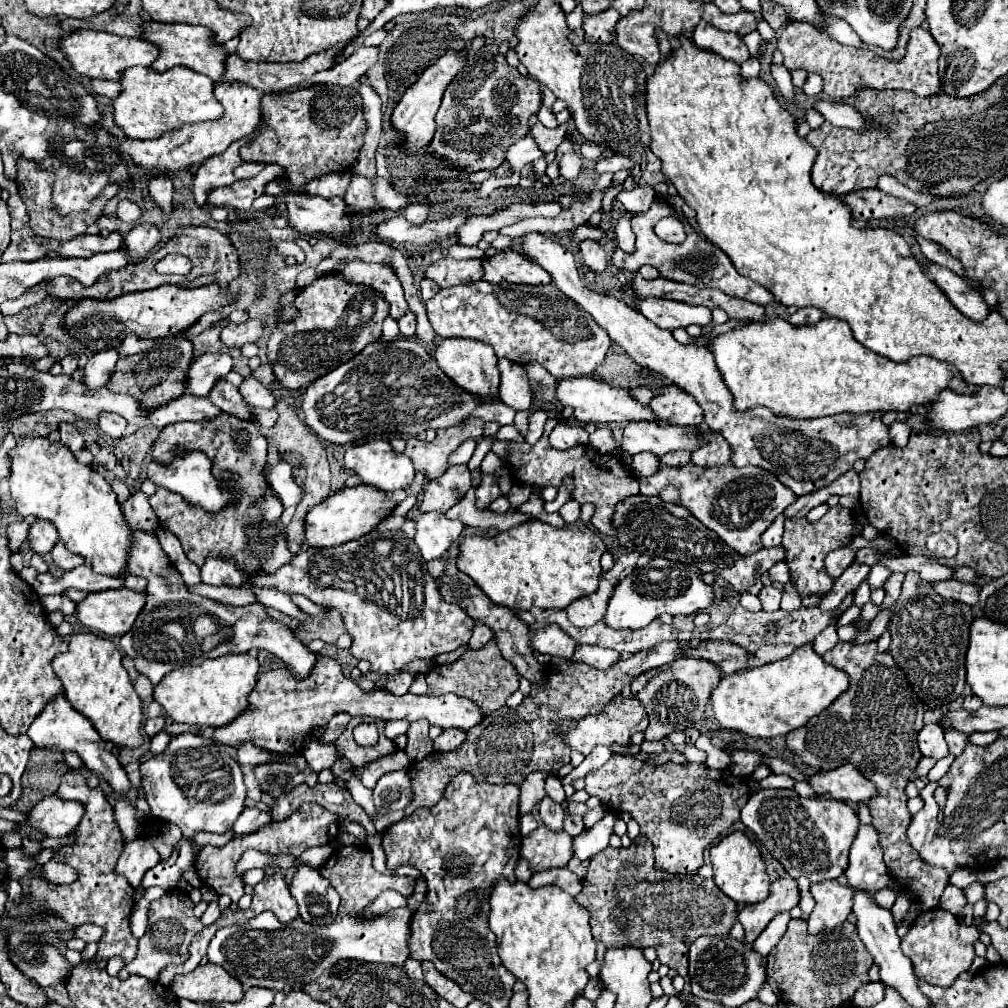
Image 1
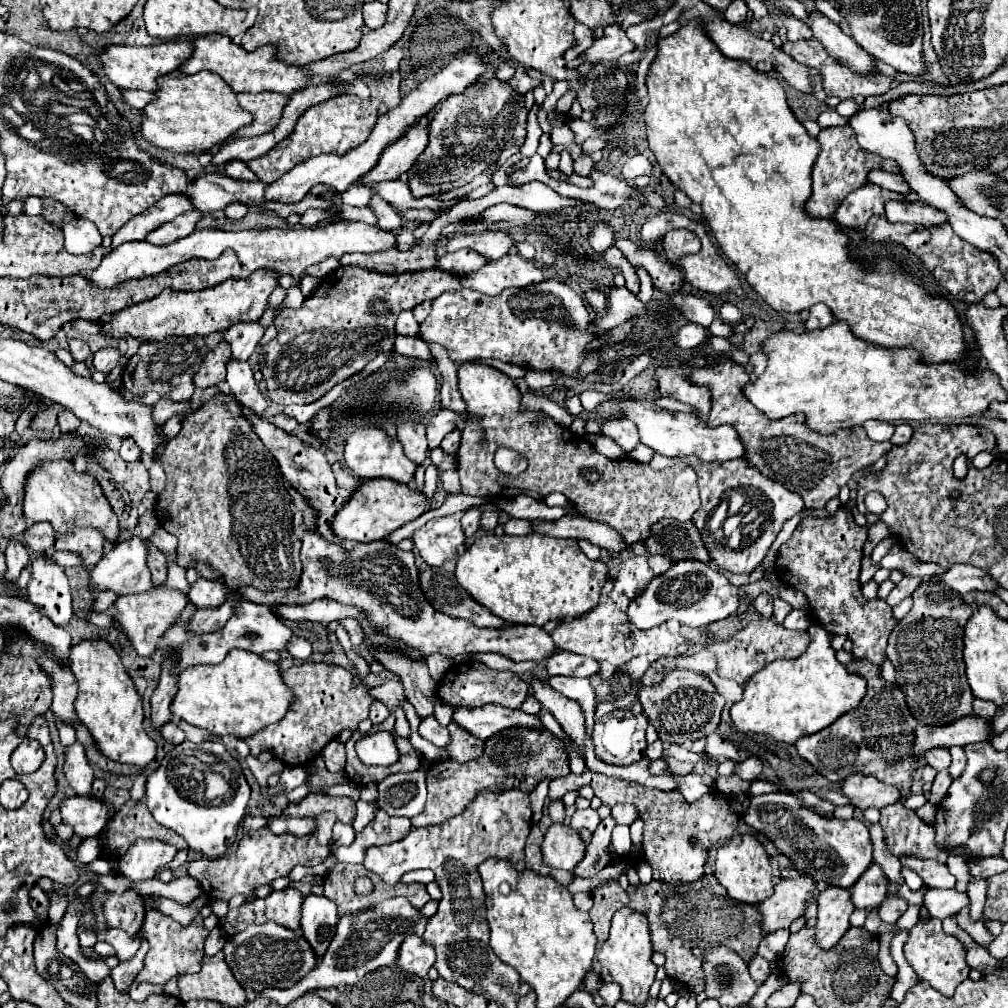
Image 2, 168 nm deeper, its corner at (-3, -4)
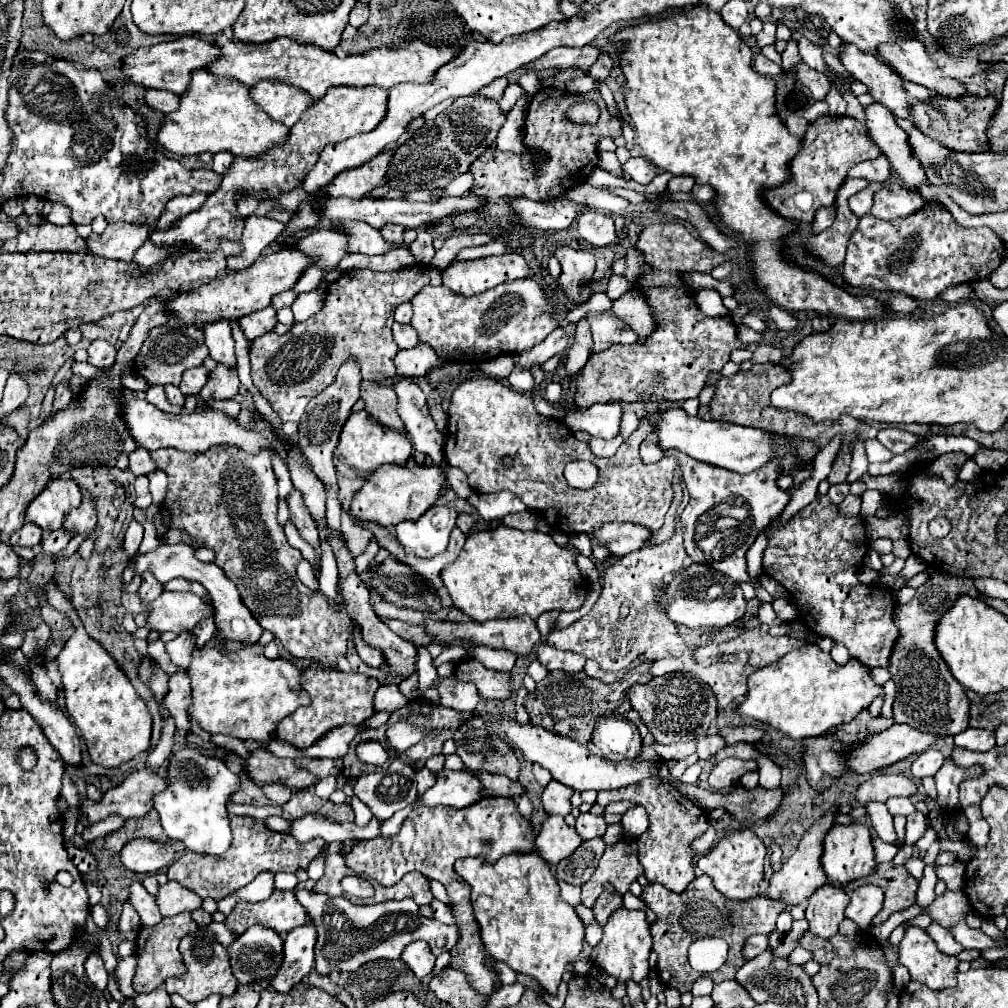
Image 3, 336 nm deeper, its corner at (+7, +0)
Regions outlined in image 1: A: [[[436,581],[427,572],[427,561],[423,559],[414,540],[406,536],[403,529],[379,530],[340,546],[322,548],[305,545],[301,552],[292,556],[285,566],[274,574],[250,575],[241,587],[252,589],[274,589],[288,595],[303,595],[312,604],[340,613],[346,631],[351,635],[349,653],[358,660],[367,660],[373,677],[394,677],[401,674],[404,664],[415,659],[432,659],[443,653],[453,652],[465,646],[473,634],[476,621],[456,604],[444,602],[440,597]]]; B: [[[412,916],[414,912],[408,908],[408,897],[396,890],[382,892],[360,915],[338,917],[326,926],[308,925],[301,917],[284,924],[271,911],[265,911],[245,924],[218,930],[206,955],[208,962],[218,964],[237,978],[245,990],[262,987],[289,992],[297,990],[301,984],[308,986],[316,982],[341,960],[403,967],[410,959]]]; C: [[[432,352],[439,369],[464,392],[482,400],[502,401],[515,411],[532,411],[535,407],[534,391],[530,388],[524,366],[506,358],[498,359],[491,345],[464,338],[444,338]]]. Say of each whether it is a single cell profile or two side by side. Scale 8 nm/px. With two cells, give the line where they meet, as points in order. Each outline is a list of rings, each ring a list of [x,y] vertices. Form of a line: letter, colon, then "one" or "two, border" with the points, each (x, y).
A: one
B: two, border (407, 907), (398, 907), (382, 915), (374, 915), (372, 917), (363, 918), (359, 916)
C: two, border (498, 359), (498, 392), (500, 400)

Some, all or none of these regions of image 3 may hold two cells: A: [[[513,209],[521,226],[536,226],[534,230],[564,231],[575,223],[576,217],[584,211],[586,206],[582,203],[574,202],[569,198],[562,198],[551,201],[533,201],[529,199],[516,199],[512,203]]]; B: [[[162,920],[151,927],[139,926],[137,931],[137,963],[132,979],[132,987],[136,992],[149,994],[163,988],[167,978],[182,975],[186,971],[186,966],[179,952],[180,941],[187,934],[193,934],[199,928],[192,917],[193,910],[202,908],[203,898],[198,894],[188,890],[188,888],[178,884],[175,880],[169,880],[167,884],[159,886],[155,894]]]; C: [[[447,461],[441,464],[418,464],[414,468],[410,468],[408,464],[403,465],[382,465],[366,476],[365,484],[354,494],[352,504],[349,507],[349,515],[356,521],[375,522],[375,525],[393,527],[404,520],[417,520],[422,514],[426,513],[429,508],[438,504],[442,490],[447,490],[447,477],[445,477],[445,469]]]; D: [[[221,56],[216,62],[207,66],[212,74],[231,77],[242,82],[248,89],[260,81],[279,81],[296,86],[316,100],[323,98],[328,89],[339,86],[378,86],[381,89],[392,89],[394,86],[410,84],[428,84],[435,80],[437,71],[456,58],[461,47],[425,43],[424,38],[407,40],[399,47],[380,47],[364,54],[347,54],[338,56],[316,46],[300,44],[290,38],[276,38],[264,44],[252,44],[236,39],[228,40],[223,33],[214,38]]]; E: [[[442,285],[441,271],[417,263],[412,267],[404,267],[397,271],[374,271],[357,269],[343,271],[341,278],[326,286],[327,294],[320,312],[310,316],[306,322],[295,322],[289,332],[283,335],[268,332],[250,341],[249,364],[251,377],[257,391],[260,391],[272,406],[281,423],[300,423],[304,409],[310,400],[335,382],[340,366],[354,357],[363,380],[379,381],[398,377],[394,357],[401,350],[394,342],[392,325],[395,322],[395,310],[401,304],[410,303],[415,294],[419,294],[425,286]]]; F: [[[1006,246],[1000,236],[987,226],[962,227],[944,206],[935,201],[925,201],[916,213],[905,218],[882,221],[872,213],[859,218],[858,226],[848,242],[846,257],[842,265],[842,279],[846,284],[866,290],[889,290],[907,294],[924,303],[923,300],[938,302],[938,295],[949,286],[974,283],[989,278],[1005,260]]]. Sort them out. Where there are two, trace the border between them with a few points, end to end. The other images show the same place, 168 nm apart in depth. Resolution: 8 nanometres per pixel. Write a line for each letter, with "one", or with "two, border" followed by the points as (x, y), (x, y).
A: one
B: two, border (191, 912), (184, 910), (180, 913), (163, 917)
C: one
D: one
E: one
F: one

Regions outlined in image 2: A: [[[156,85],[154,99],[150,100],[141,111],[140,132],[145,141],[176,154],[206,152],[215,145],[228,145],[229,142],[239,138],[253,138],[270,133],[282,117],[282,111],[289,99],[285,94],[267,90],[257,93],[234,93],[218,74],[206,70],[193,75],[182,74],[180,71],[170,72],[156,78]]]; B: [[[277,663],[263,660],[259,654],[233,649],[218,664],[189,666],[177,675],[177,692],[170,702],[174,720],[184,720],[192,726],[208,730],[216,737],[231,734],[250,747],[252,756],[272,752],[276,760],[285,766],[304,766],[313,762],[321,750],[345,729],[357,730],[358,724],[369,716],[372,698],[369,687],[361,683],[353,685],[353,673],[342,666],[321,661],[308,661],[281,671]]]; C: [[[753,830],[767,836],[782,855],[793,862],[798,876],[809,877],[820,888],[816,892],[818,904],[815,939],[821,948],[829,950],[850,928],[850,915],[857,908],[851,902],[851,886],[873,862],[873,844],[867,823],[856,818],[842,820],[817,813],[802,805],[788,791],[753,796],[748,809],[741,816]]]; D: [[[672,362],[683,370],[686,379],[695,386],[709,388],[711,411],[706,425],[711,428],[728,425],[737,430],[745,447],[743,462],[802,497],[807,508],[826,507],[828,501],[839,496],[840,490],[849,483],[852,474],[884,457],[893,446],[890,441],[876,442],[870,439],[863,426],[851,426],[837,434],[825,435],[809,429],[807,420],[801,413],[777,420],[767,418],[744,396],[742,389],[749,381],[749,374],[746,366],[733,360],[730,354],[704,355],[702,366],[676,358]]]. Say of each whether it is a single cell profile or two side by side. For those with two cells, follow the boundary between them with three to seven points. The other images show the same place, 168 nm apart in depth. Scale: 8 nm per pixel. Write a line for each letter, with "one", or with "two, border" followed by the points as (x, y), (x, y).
A: two, border (236, 93), (237, 103), (252, 116), (252, 120), (223, 143)
B: two, border (281, 671), (281, 678), (292, 694), (288, 709), (278, 721), (260, 728), (244, 739)
C: two, border (820, 888), (828, 885), (837, 885), (849, 890)
D: one

